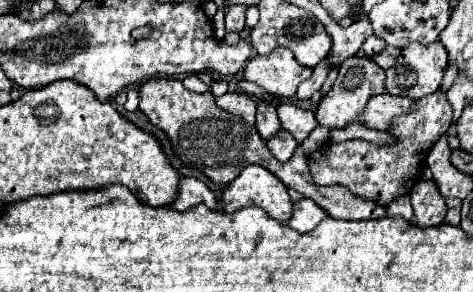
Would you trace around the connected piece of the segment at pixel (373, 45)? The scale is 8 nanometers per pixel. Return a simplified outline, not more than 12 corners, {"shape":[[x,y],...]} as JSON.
{"shape":[[373,35],[363,43],[365,55],[373,55],[385,49],[383,41]]}

